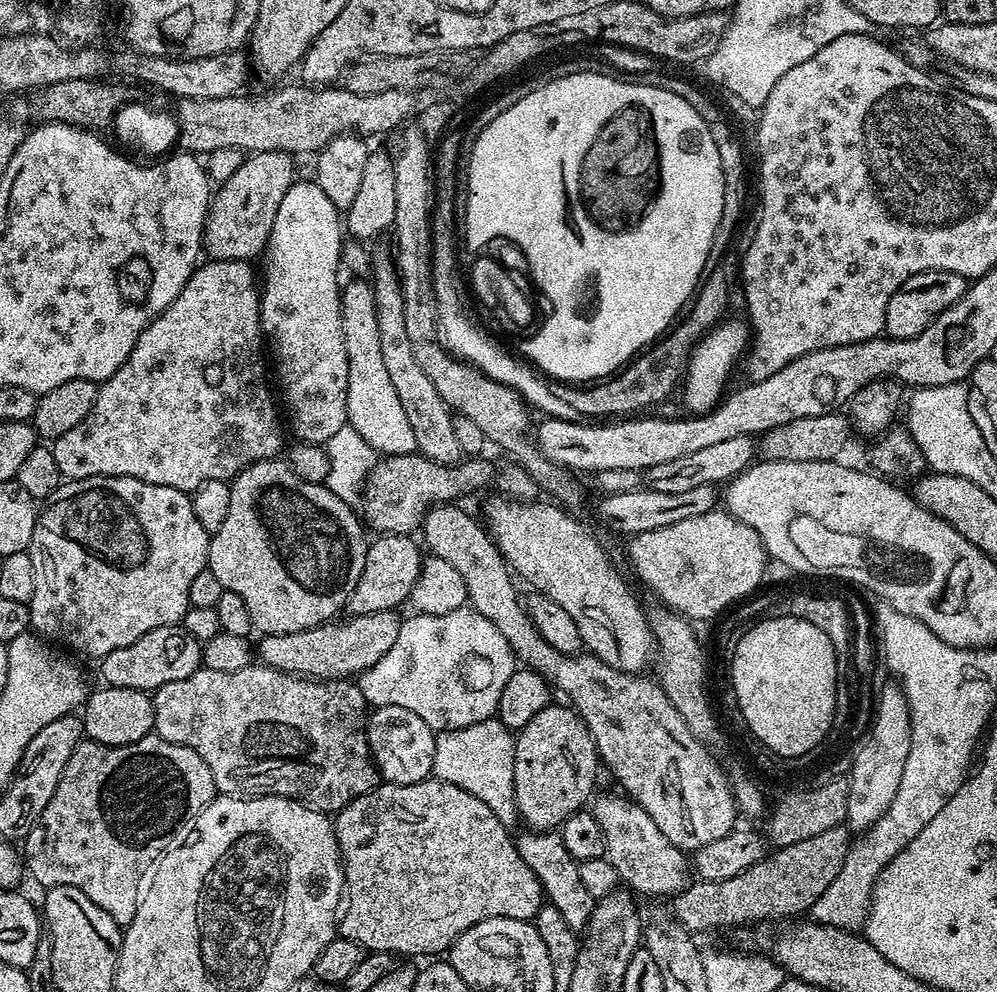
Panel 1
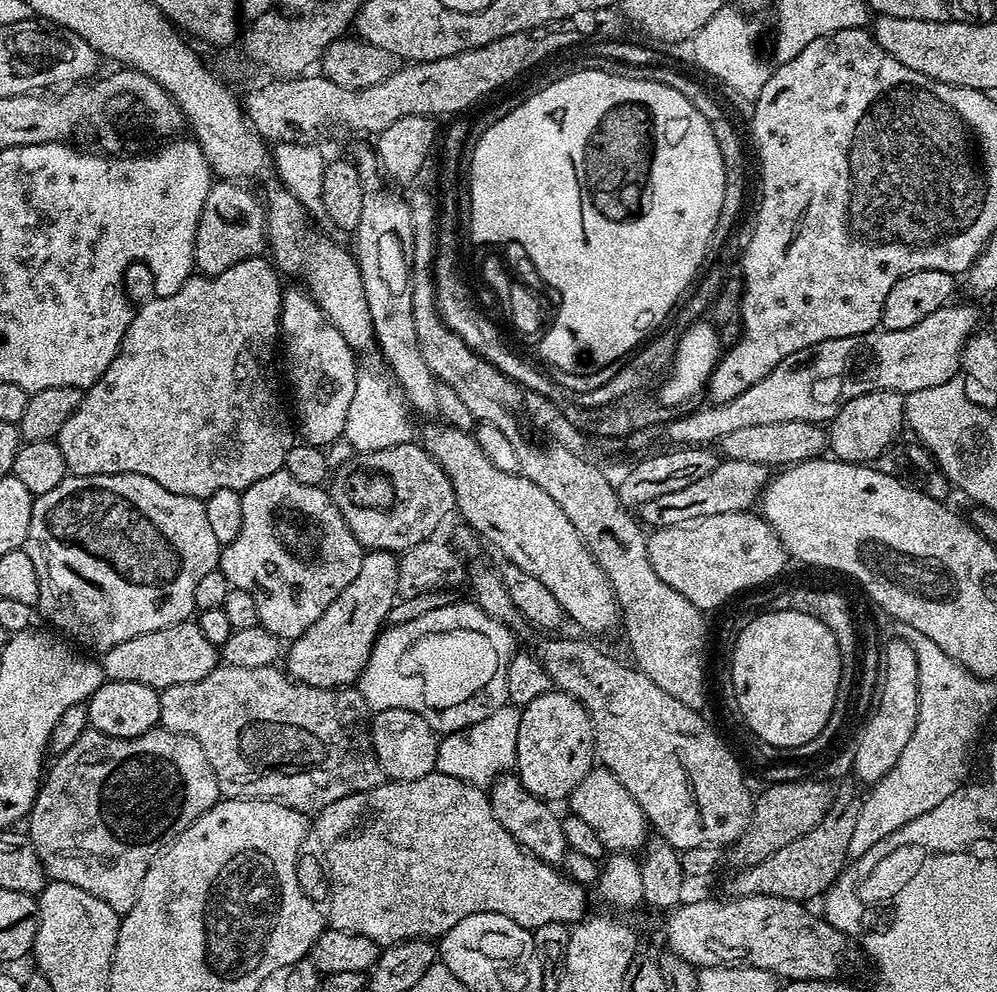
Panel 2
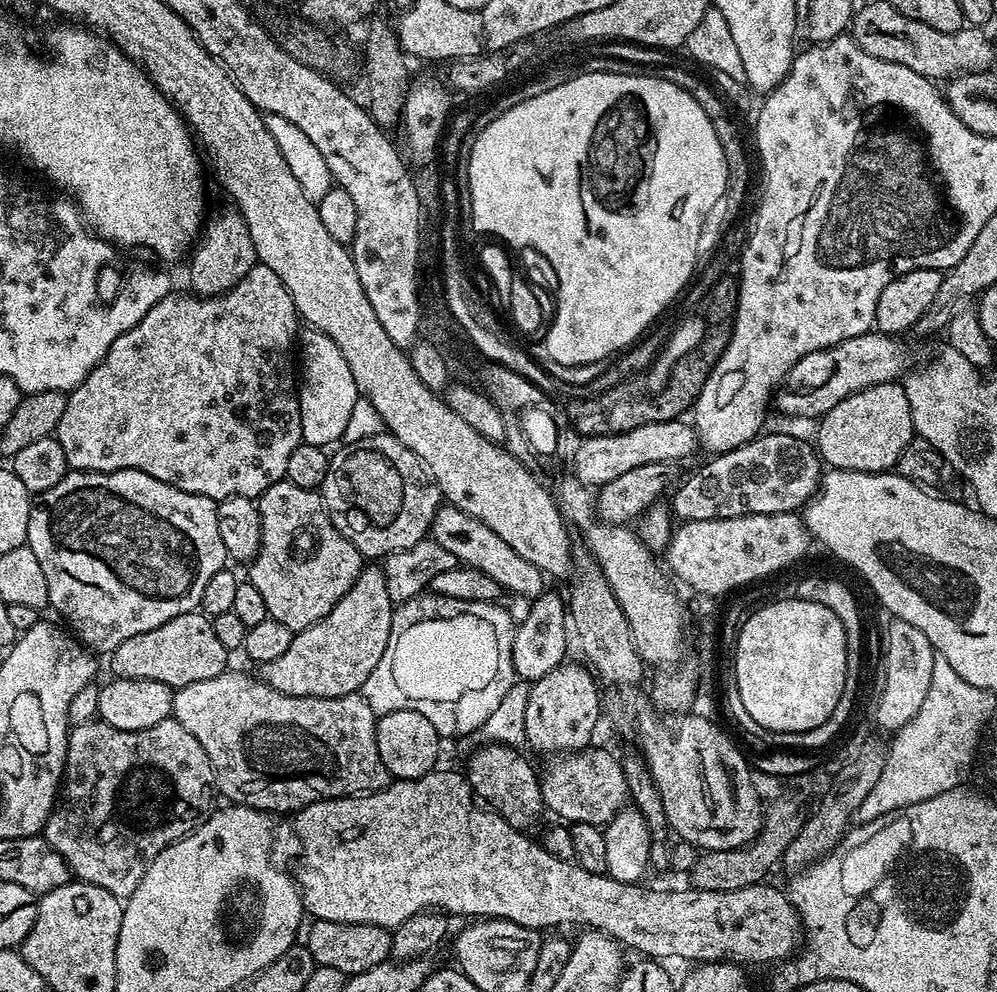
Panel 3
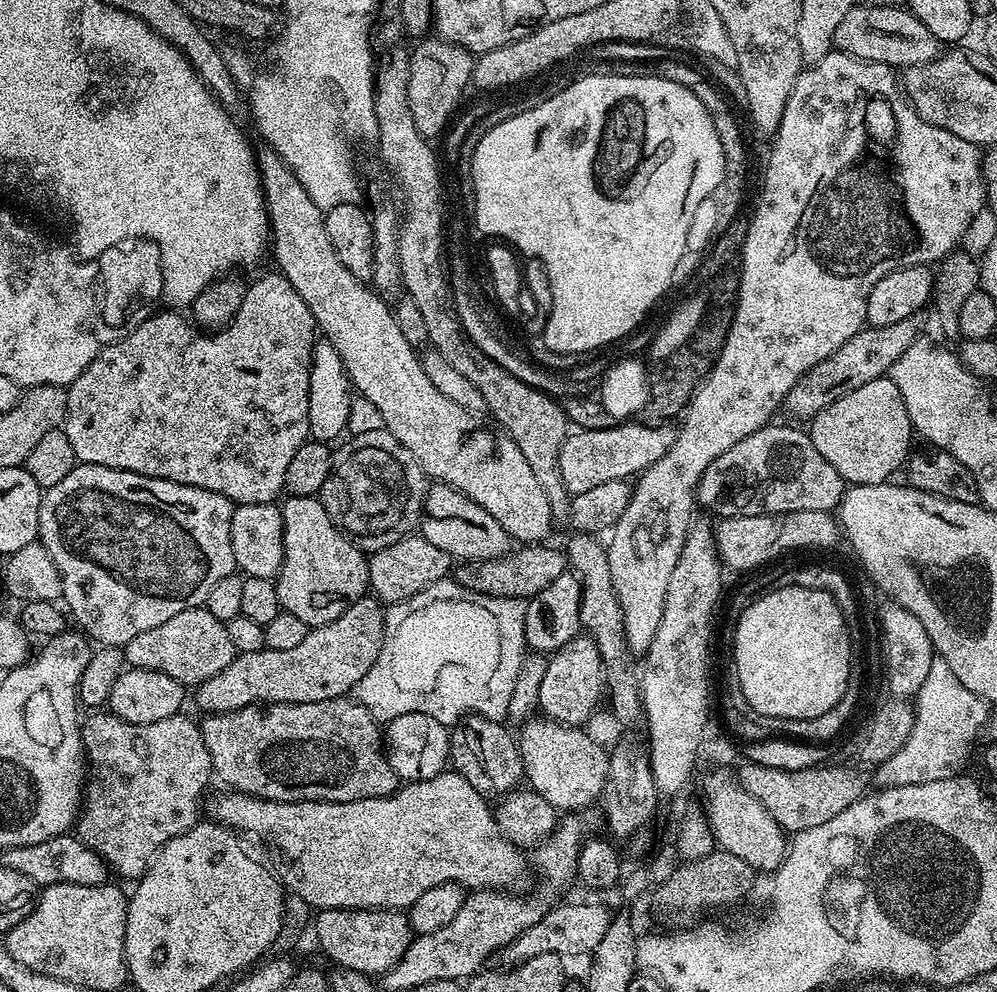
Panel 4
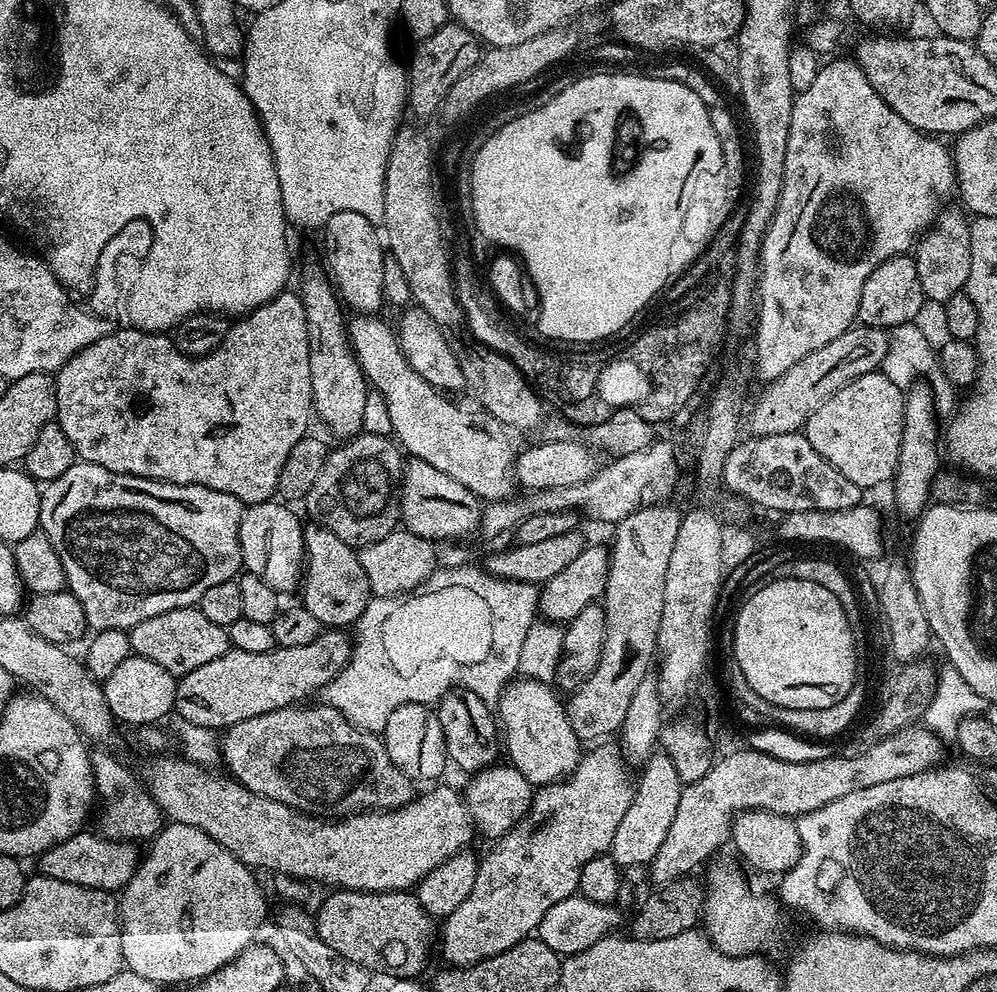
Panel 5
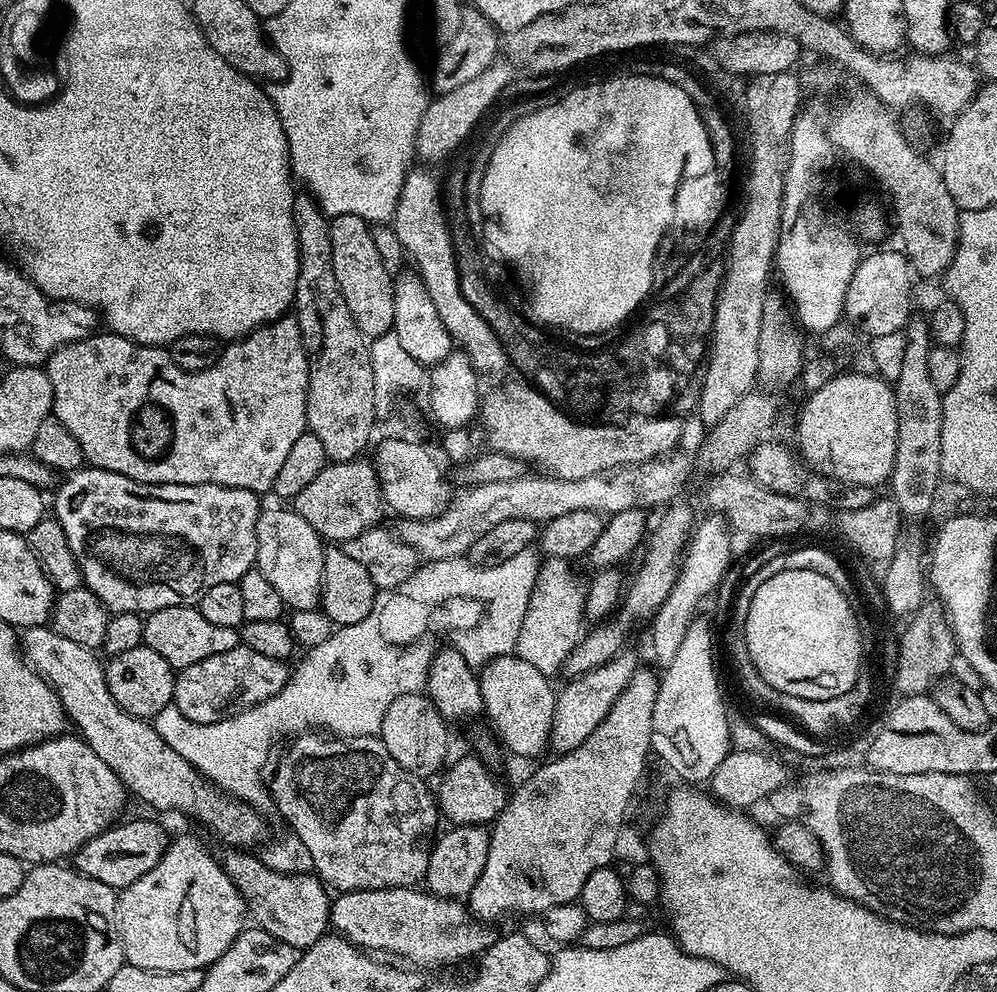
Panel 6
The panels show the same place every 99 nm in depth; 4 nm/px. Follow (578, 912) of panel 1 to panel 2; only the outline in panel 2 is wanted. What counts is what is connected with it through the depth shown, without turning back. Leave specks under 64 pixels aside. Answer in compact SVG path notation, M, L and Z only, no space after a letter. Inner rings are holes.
M505 774L492 781L488 792L488 801L494 810L494 818L502 822L502 830L514 838L520 847L526 849L530 854L534 854L542 862L553 866L563 865L565 856L570 849L566 842L566 834L562 834L562 819L551 803L547 800L540 800L534 794L522 786L520 777L515 774Z

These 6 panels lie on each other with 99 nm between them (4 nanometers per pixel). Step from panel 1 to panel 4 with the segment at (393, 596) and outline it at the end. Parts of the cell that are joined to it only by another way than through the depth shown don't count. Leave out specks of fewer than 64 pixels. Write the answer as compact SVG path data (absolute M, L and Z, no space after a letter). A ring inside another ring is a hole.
M371 594L364 595L354 602L334 622L326 622L309 627L306 638L302 638L299 646L290 650L270 650L264 647L253 652L241 652L226 666L226 670L218 670L214 678L206 678L206 682L195 685L196 704L201 713L237 712L251 704L305 704L306 702L322 702L323 700L339 700L347 697L355 689L358 682L374 666L384 641L385 605Z

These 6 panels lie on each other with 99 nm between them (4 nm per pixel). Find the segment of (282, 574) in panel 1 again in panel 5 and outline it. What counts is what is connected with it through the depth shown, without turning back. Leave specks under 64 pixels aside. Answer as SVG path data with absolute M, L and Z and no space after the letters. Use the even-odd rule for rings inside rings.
M315 522L304 524L302 592L303 588L302 606L310 610L322 626L332 630L344 630L355 625L373 597L370 582L366 582L366 570L362 570L359 551L342 542L334 530L326 530Z

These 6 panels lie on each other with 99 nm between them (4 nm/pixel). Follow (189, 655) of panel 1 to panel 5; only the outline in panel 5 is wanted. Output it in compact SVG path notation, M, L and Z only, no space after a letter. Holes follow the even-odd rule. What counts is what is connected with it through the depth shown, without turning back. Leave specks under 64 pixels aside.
M199 606L154 614L154 618L146 618L146 622L138 622L138 626L131 628L128 637L135 655L158 662L162 670L170 670L177 678L190 674L190 670L198 670L198 666L206 666L206 662L214 662L214 658L222 658L230 647L227 628L210 622Z

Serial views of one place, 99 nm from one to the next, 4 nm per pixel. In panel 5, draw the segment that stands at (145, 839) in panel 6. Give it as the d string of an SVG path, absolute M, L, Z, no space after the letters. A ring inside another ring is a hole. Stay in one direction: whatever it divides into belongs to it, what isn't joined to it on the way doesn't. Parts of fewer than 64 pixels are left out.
M81 830L70 838L58 842L38 857L39 875L58 878L58 882L74 882L94 890L119 893L130 882L142 859L142 852L135 843L127 840L110 840L95 831Z

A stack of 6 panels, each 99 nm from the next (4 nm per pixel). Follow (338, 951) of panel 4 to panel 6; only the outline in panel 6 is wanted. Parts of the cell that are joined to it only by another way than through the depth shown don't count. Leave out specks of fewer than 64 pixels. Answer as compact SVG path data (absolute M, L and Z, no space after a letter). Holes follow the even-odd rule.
M413 886L341 892L331 901L328 910L331 931L337 936L344 936L350 943L363 948L369 954L383 954L388 958L401 956L405 965L416 970L429 970L428 968L438 968L442 964L456 964L459 960L470 959L471 956L479 957L498 938L497 933L492 933L488 929L491 927L477 920L461 901L447 900L441 896L433 896L427 890L419 892L420 890Z

